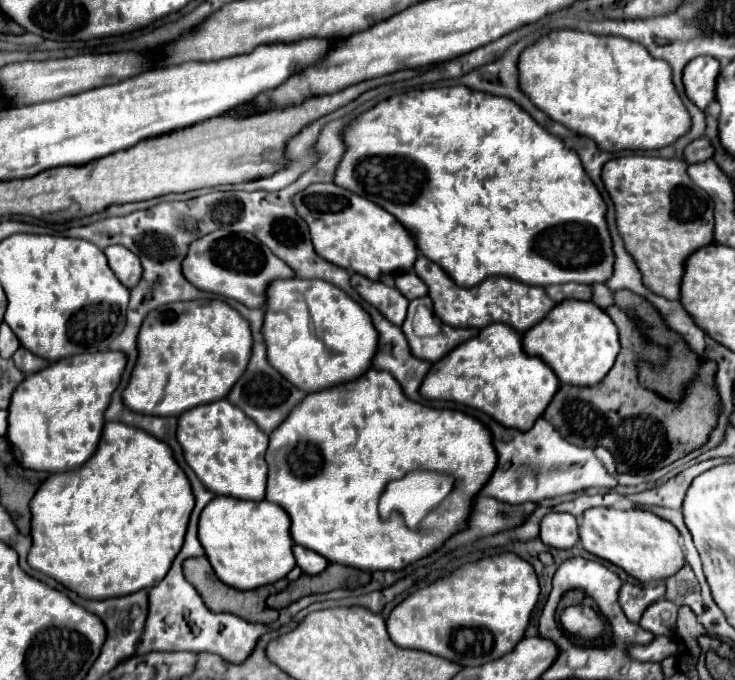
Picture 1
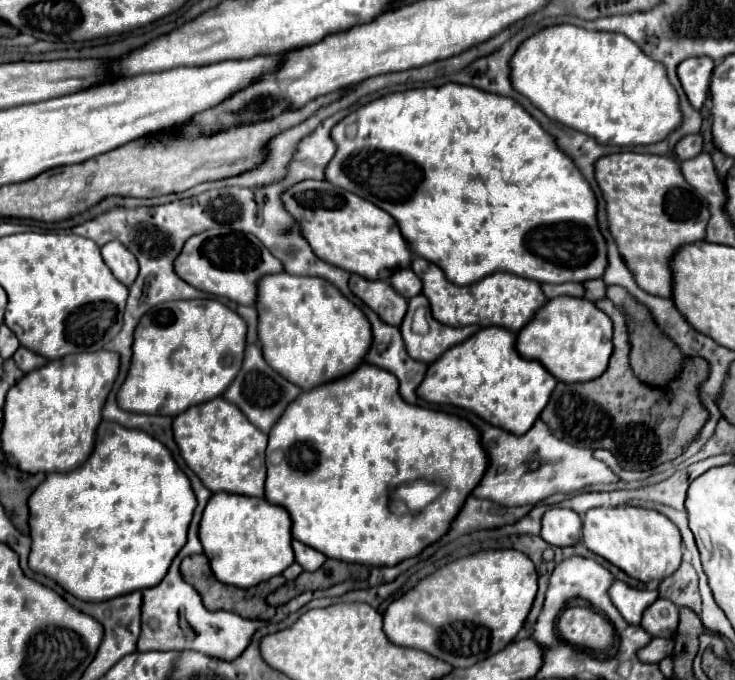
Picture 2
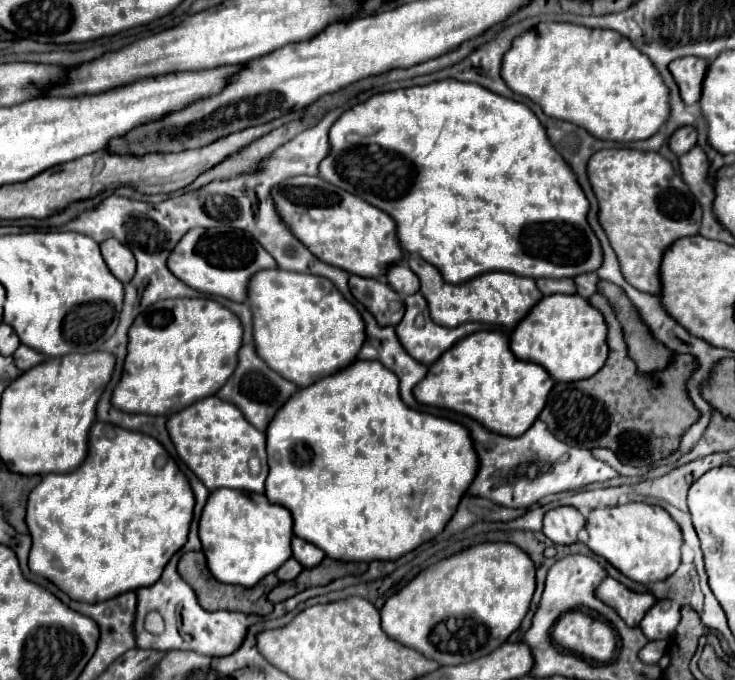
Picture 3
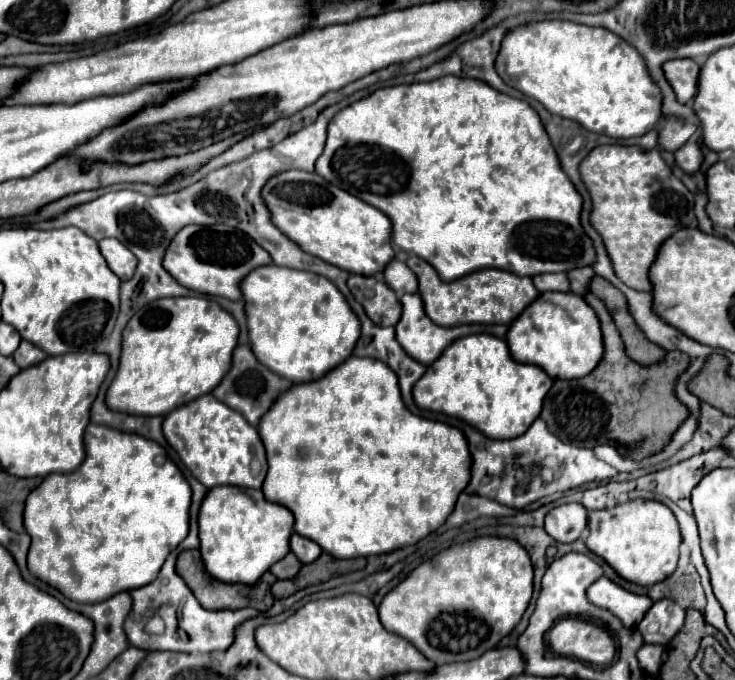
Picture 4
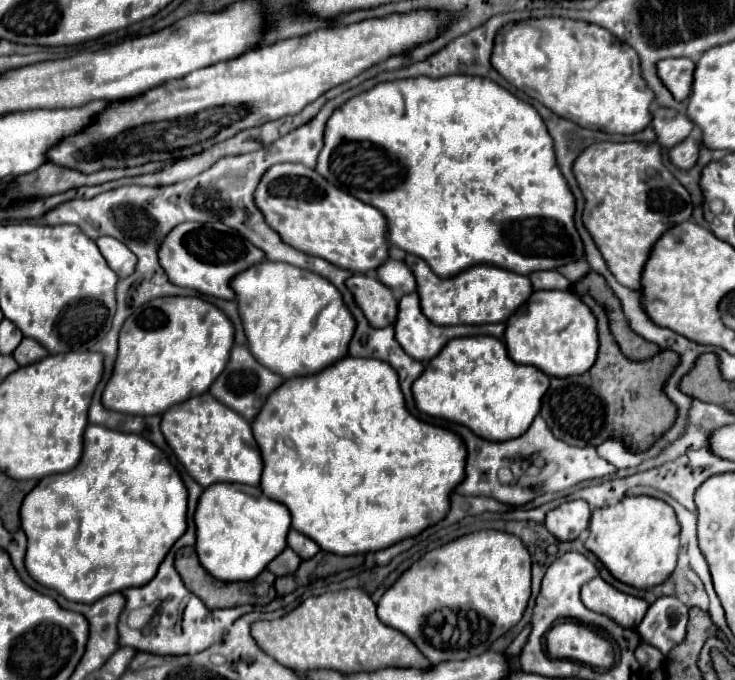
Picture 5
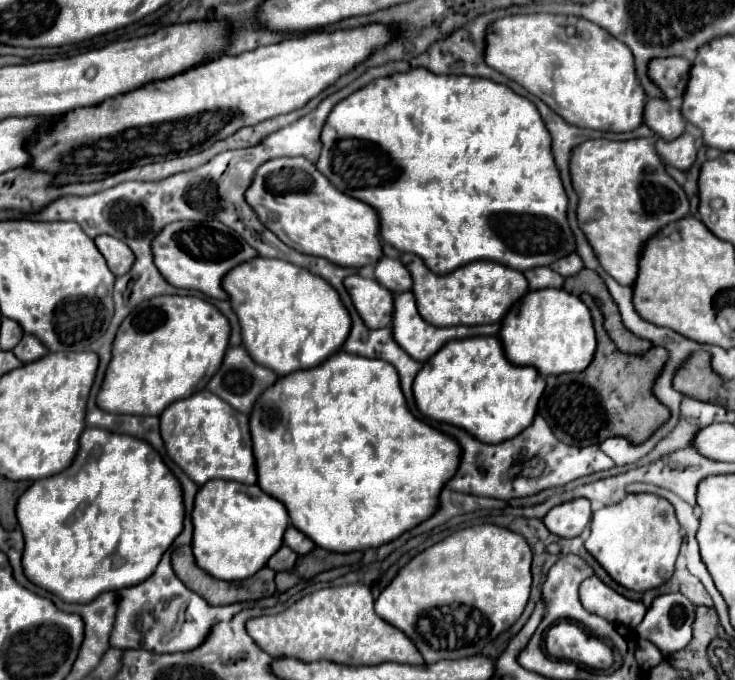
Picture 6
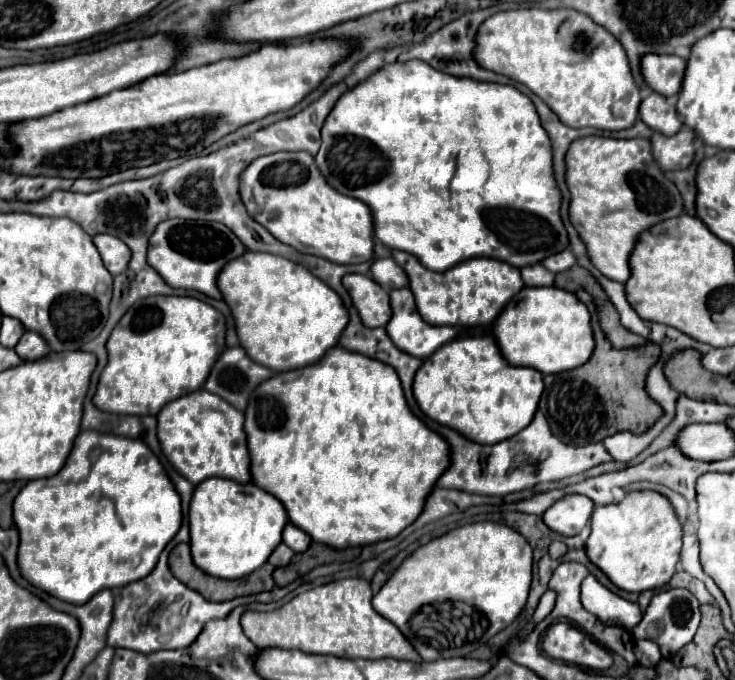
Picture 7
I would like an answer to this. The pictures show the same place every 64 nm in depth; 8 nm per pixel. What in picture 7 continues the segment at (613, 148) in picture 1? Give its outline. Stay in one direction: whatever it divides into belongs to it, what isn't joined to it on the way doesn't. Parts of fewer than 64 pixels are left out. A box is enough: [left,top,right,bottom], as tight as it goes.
[476,8,640,130]

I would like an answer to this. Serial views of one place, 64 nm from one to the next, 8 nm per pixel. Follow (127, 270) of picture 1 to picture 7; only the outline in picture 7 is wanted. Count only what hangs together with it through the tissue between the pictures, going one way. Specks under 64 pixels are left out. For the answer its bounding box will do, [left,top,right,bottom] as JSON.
[94,234,130,276]

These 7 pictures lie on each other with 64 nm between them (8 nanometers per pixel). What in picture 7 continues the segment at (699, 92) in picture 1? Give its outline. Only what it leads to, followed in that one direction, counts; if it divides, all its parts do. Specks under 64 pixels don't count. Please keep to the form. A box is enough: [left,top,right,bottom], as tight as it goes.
[640,54,686,96]

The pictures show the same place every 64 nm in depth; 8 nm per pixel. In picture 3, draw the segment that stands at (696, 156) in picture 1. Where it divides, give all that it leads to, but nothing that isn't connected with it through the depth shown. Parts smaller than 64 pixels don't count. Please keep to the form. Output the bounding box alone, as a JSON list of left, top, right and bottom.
[668,126,696,156]

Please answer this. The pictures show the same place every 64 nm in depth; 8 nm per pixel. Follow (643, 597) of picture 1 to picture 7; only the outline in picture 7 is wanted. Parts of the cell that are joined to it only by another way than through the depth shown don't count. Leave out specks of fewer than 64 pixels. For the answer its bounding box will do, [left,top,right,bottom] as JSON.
[582,574,642,630]

